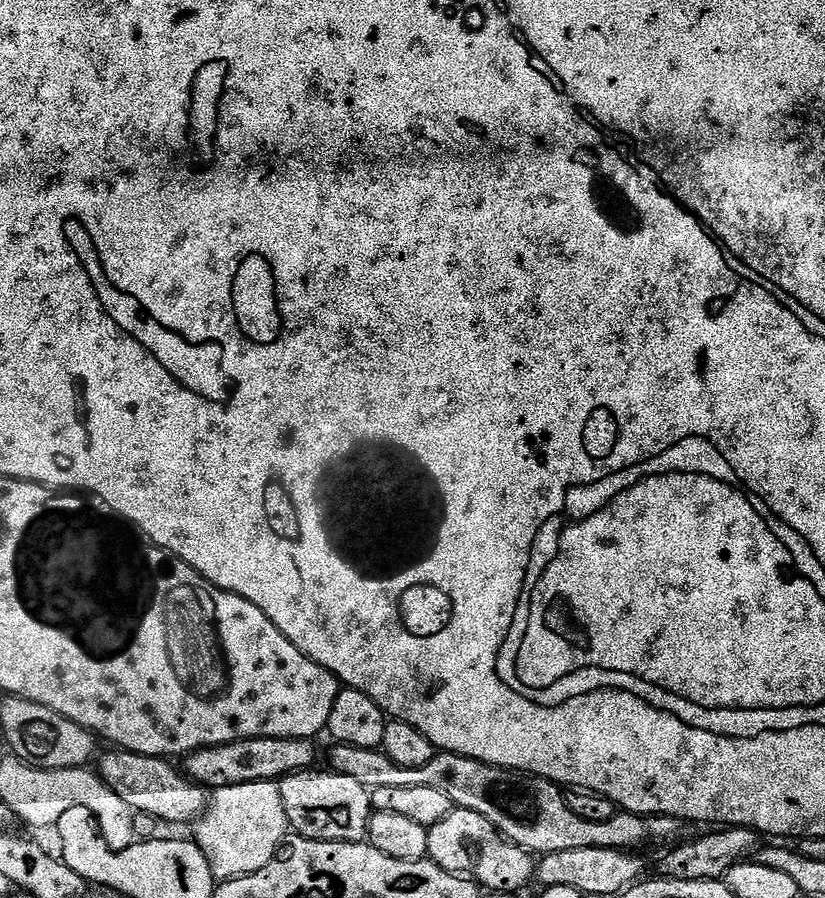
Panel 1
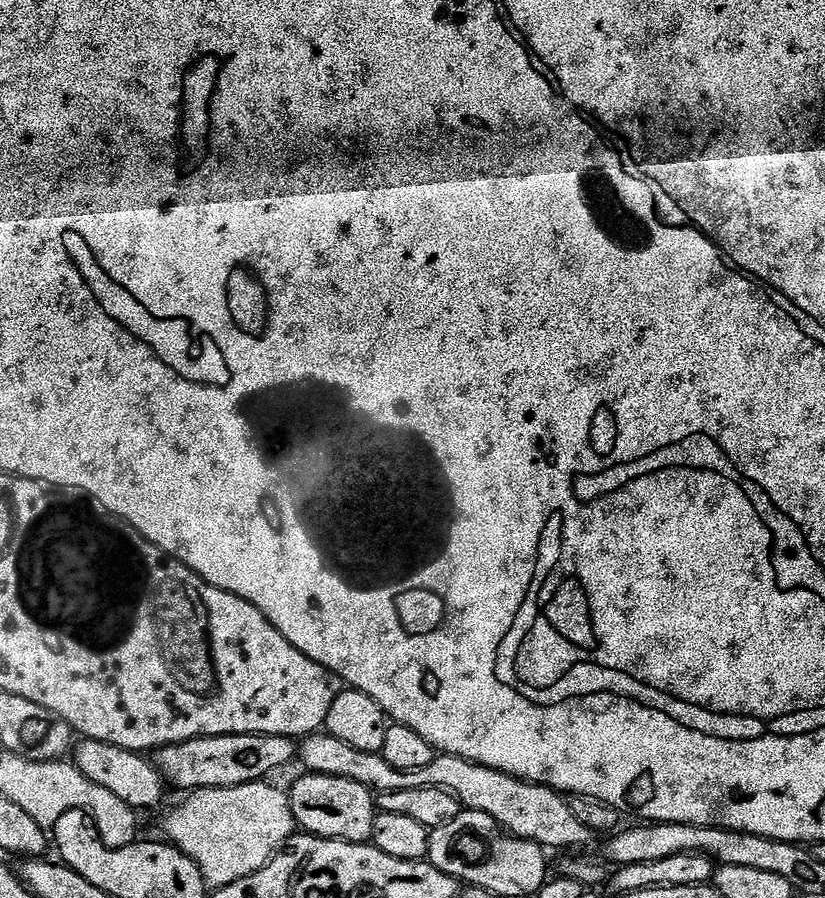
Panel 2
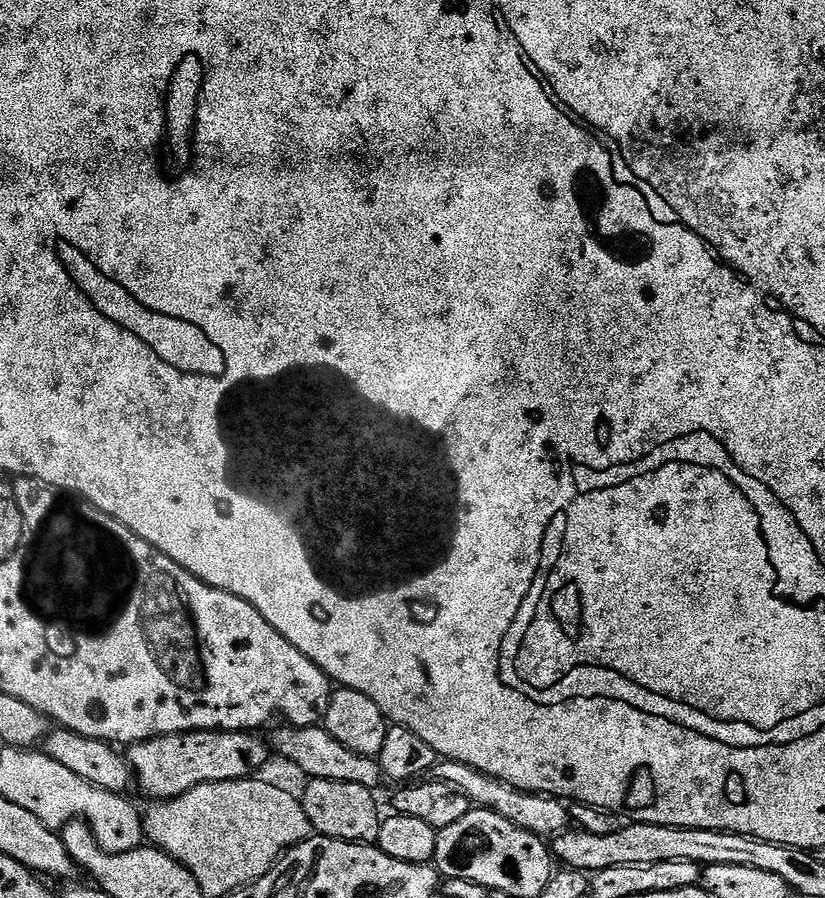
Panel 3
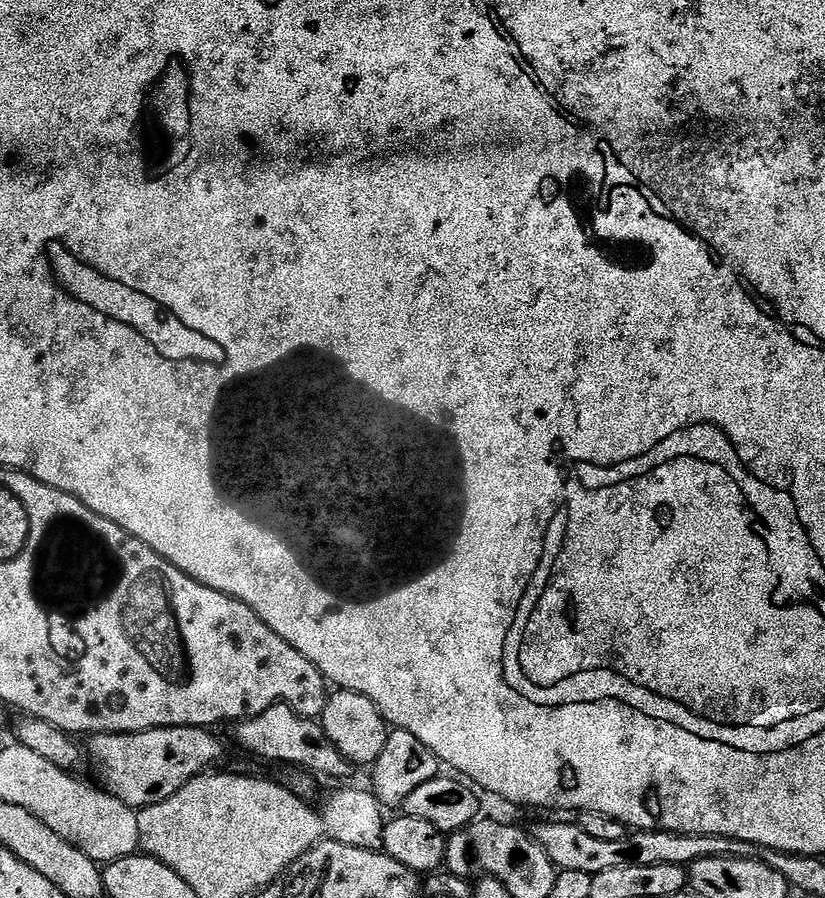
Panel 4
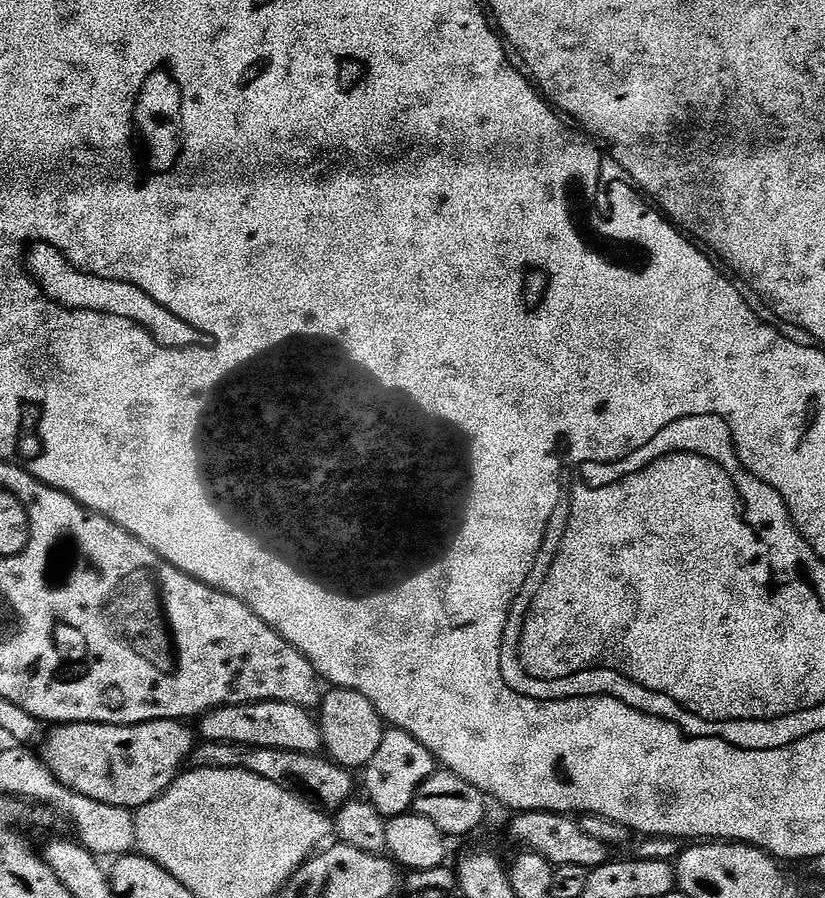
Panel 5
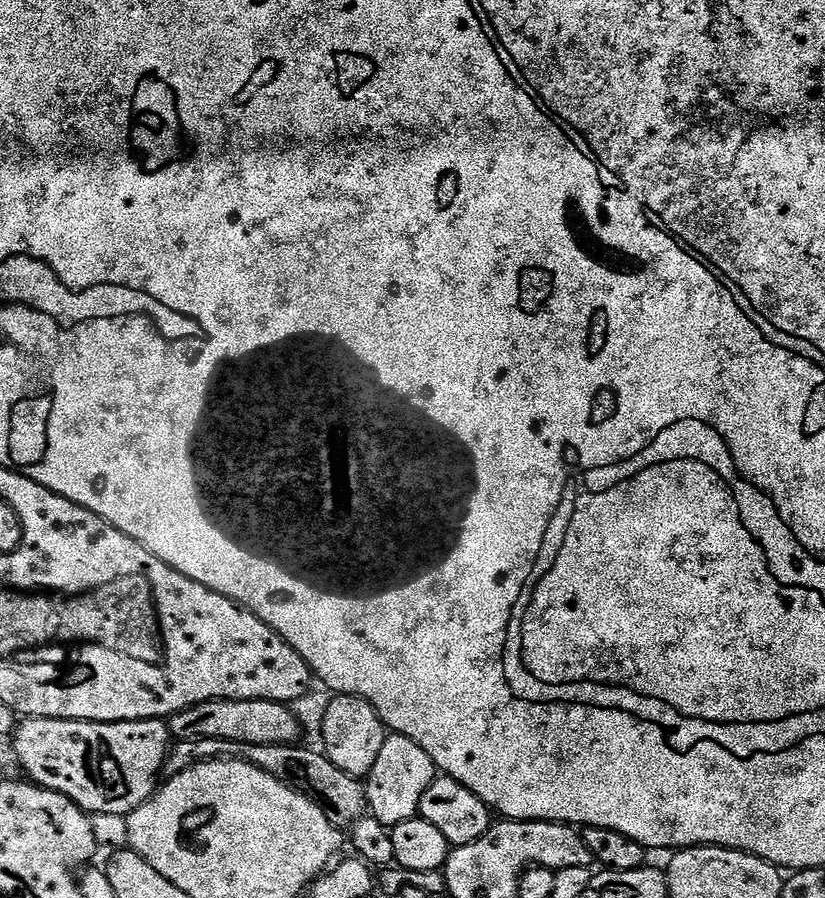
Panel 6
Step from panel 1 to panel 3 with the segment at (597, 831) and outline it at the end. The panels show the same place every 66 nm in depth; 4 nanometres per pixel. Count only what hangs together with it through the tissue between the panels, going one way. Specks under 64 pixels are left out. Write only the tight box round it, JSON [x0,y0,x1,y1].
[270,726,569,838]

